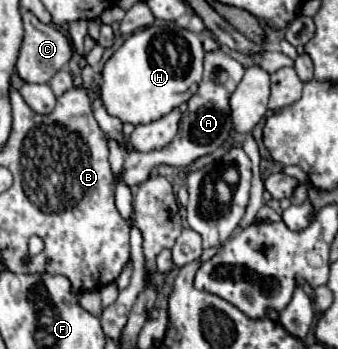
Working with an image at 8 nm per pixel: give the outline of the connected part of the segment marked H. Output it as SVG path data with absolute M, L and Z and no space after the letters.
M173 23L151 25L127 37L103 67L101 99L109 115L121 123L147 125L187 103L199 89L203 73L203 43L189 29Z

